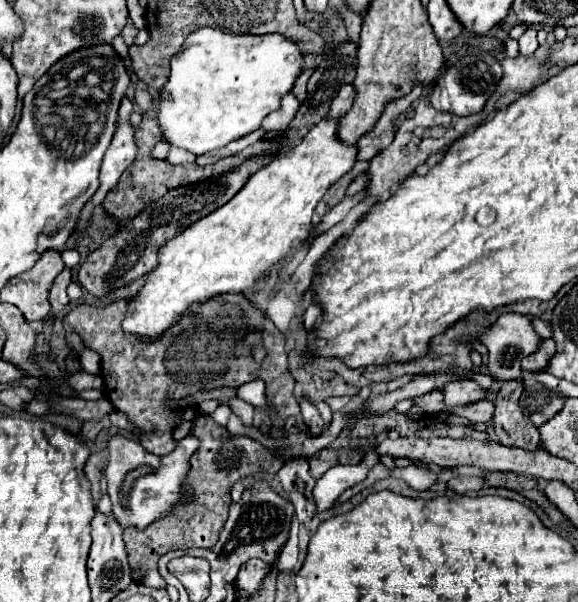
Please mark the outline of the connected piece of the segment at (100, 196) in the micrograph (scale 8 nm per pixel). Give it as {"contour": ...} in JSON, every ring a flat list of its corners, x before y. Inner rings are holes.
{"contour":[[124,96,124,100,120,102,118,108,118,116,120,116,120,126,116,130,116,136,104,156,102,162,102,170,100,170,100,188,94,194,94,198,84,206,82,216,76,224,78,230,82,230,88,224,88,218,92,214,92,210,96,206,100,206,104,202,106,192,118,182,118,178,122,176,122,172,130,166,130,162,134,162,134,154,138,152,138,146,134,142,134,128,128,122,128,116,132,114,132,102]]}

